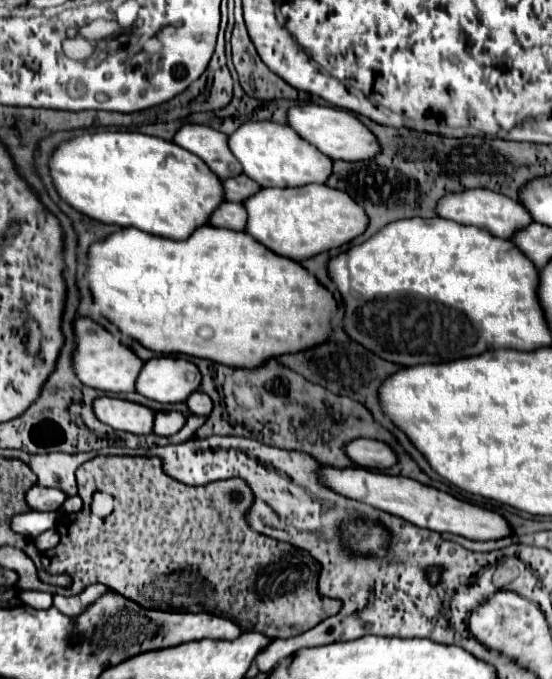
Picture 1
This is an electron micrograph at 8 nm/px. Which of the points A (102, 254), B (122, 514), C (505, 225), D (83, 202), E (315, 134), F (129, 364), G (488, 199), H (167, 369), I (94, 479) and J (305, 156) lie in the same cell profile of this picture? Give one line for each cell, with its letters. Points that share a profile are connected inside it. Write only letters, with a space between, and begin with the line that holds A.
A
B I
C G
D
E
F
H
J

